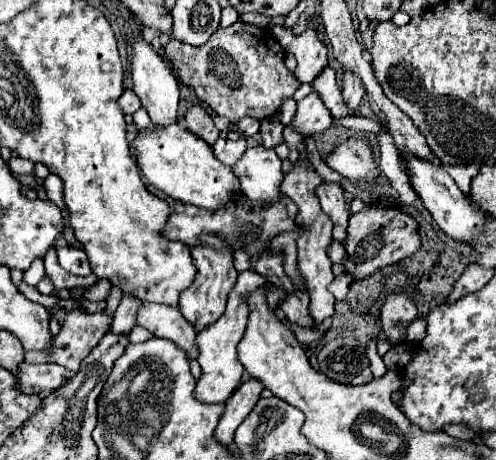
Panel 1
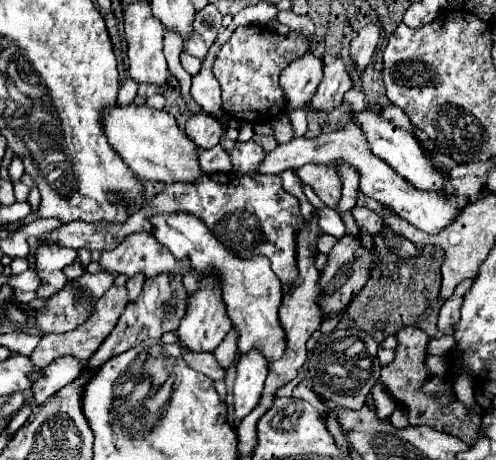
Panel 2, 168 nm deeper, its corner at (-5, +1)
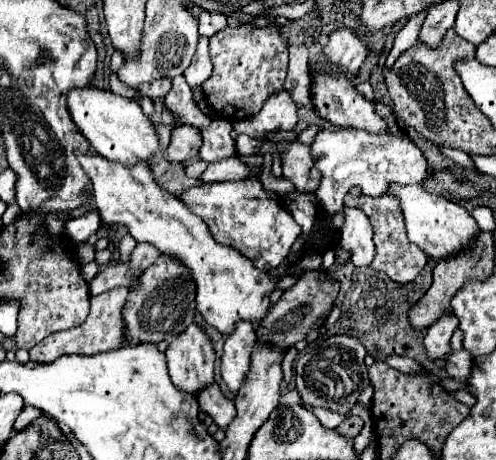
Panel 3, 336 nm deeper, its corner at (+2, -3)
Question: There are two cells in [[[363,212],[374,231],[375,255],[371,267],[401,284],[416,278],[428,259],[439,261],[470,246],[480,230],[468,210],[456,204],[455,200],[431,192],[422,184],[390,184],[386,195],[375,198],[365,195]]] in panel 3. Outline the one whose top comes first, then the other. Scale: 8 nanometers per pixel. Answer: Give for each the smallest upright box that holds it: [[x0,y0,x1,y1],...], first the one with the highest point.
[[386,184,479,261],[363,195,428,284]]

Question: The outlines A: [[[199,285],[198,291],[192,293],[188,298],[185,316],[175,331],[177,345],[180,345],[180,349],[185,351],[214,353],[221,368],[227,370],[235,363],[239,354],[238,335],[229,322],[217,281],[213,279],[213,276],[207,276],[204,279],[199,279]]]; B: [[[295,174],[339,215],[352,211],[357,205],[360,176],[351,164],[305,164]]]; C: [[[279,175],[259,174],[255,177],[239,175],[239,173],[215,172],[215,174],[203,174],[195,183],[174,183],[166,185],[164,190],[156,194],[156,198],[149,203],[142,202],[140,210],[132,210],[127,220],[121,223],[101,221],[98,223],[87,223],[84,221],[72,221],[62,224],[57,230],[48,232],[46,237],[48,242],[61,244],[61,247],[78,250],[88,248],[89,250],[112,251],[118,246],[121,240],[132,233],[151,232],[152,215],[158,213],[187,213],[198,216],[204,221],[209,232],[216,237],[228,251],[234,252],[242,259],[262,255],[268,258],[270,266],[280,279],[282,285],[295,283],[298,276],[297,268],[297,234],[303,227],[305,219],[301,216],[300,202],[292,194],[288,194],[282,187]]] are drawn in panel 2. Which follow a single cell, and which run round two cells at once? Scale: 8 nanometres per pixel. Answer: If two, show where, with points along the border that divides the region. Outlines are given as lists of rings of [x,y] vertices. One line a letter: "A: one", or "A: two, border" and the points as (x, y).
A: two, border (231, 328), (222, 341), (212, 352)
B: two, border (335, 165), (335, 172), (339, 177), (340, 183), (340, 197), (335, 205), (335, 209)
C: one

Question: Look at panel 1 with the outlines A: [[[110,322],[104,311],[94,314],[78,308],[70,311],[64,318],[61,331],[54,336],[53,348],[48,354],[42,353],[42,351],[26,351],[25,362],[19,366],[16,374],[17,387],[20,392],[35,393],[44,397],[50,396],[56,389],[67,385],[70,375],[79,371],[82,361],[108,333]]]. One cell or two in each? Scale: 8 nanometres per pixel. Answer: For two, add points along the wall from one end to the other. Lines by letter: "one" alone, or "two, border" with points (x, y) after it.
A: two, border (25, 362), (60, 364), (69, 375)

